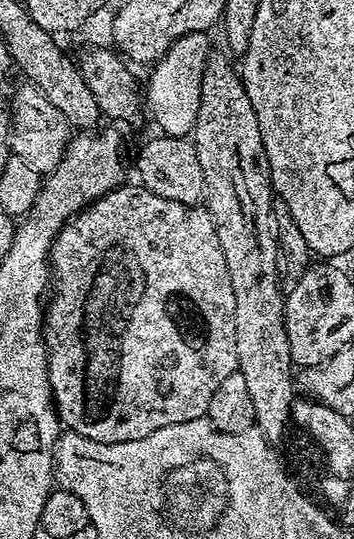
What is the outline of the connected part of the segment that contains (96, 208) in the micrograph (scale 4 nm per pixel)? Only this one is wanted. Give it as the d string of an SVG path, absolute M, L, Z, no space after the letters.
M123 184L86 207L58 235L57 243L50 250L52 293L44 310L44 341L54 408L66 430L104 444L144 440L144 436L152 436L152 432L168 428L168 424L184 424L203 417L216 388L220 388L220 383L238 369L234 319L236 296L232 296L232 280L228 280L228 264L224 260L224 248L220 248L220 236L216 236L212 216L205 205L176 204L176 200L164 200L164 196L156 196L140 184L133 185Z

